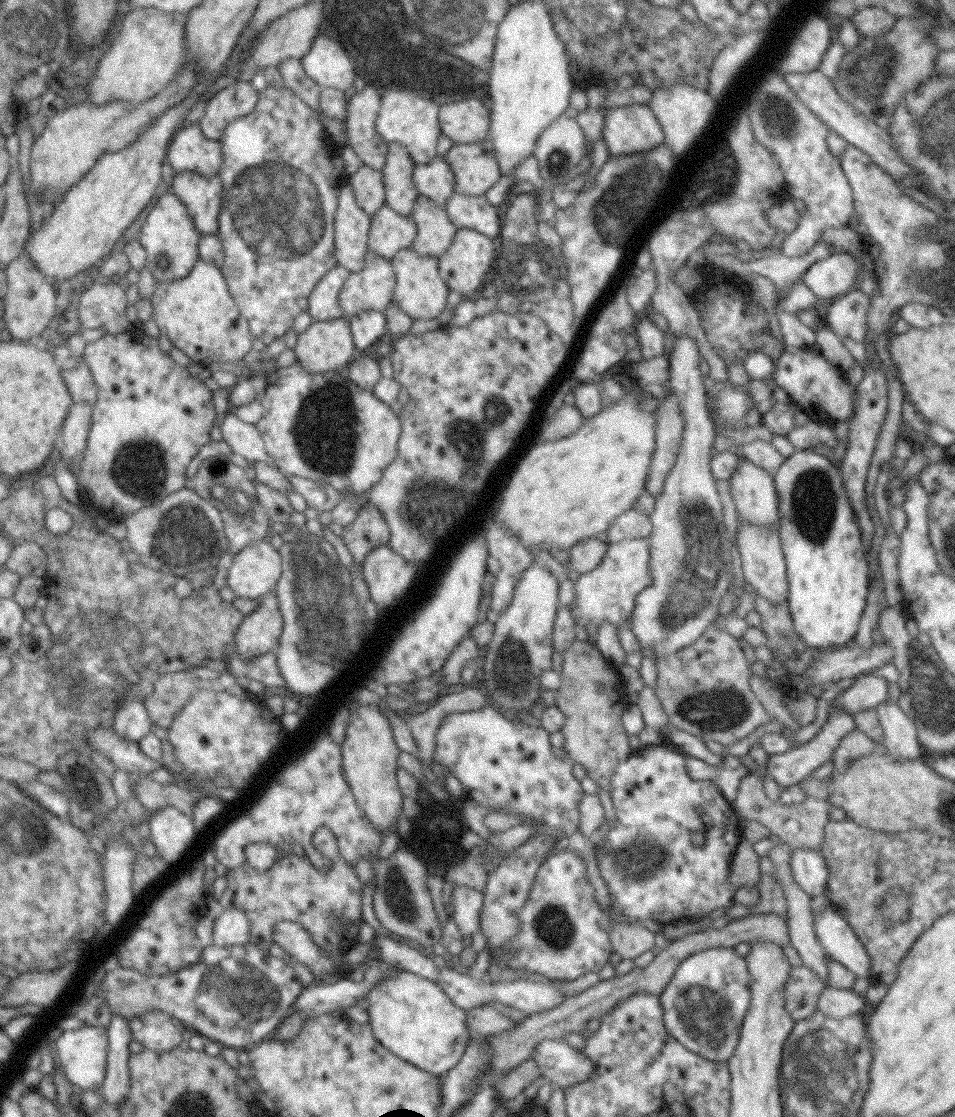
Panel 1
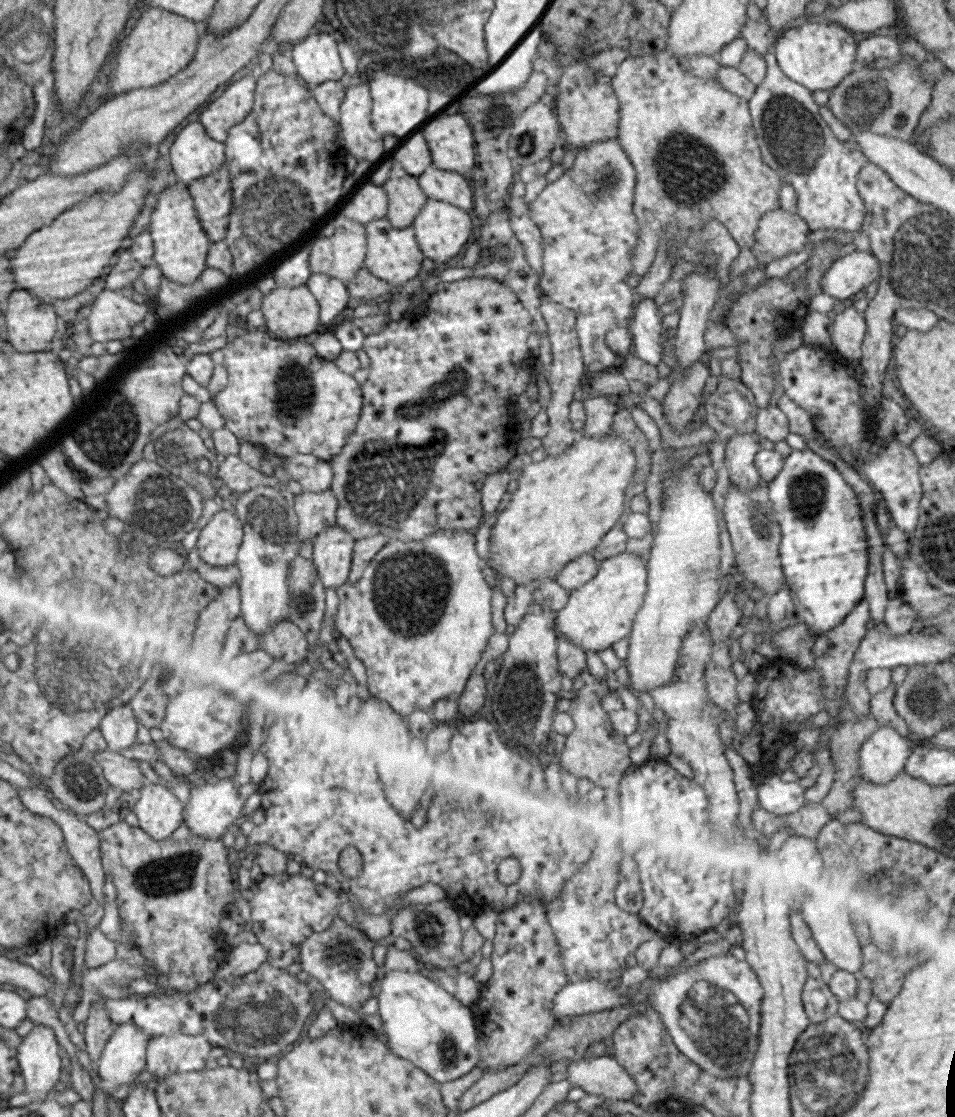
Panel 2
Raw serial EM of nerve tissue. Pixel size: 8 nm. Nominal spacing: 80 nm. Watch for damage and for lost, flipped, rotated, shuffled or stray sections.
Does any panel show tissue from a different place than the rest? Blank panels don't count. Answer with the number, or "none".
none

